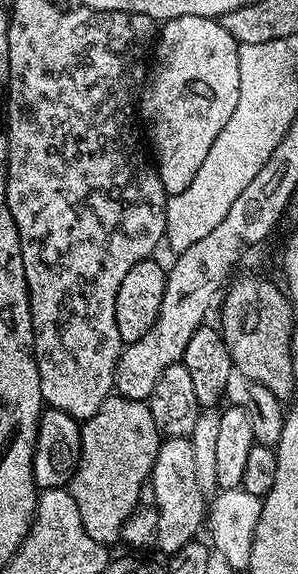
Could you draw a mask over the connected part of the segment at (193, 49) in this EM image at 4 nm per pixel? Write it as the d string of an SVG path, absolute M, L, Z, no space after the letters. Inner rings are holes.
M181 16L164 21L155 40L151 75L141 94L139 116L143 121L166 197L183 194L183 190L191 186L195 174L199 174L199 166L203 166L211 146L215 146L219 130L223 130L223 126L227 126L227 121L231 119L235 102L239 102L239 45L235 38L231 38L231 34L227 34L220 19Z

